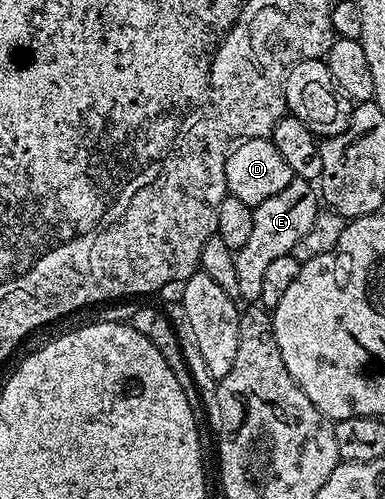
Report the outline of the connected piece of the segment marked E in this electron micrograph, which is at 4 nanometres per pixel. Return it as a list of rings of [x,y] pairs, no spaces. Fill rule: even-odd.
[[[293,178],[281,194],[273,194],[273,198],[265,198],[255,207],[253,214],[253,231],[250,237],[245,241],[245,246],[241,246],[235,252],[235,265],[237,266],[237,290],[239,291],[238,299],[243,302],[258,301],[261,294],[261,278],[265,278],[265,269],[282,256],[290,256],[295,251],[297,242],[301,242],[301,237],[313,226],[313,222],[320,215],[321,196],[317,191],[316,185],[310,180],[300,180]]]

